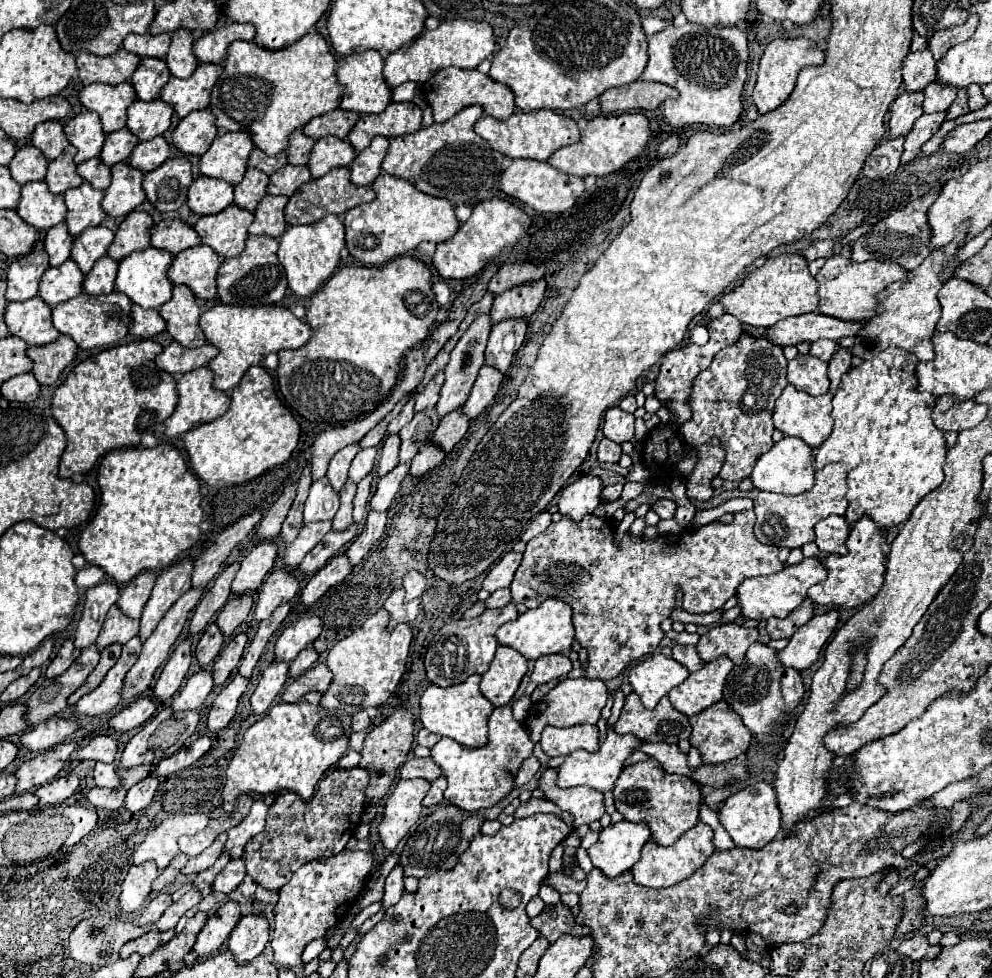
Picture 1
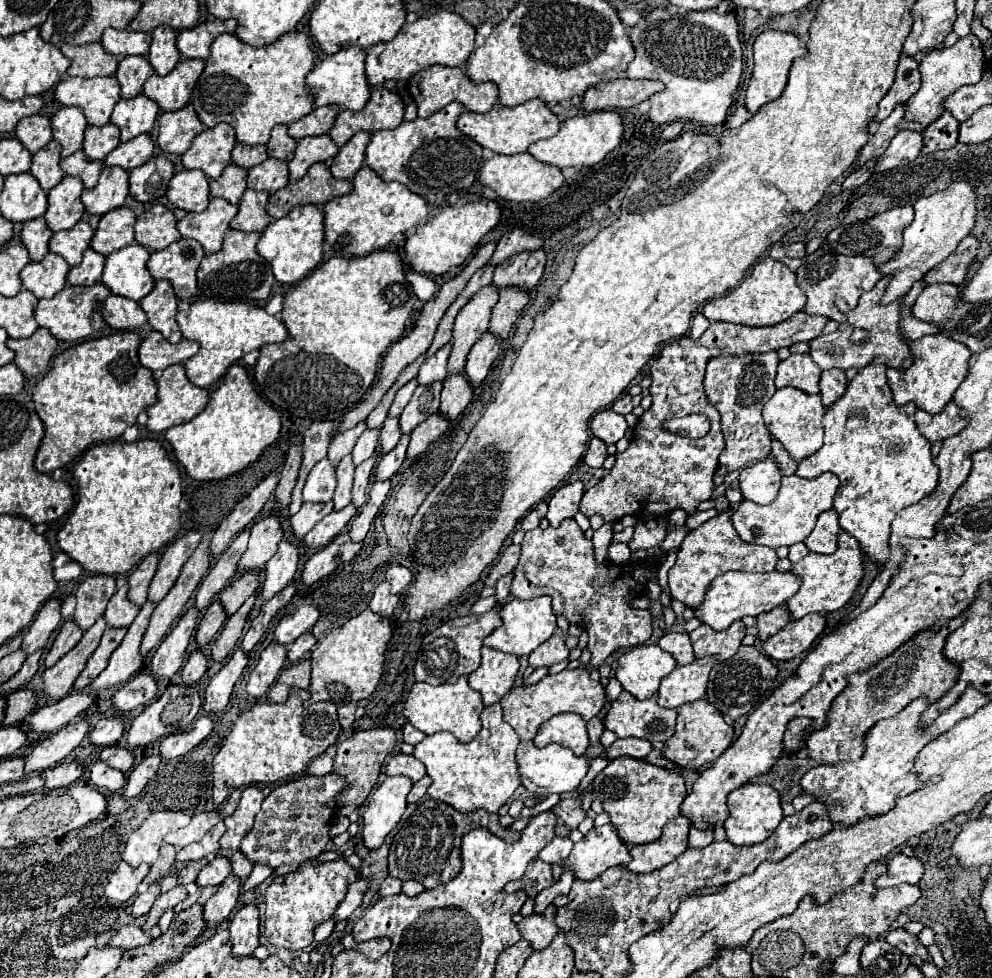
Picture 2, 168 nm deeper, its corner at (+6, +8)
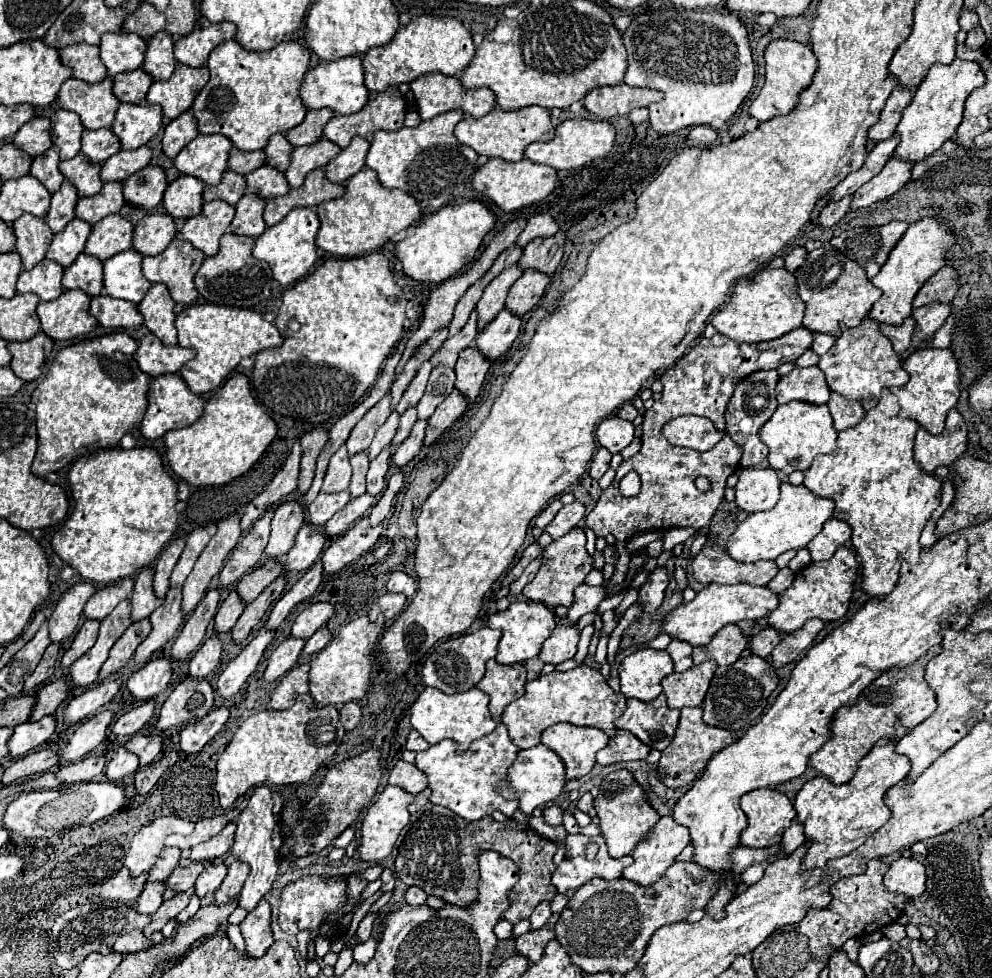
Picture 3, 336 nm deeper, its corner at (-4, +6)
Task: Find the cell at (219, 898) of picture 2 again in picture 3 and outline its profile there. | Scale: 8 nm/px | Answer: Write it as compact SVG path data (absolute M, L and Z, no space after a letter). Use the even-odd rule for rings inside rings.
M233 860L229 866L229 874L225 876L223 884L219 886L219 890L215 892L215 900L217 900L217 906L223 906L227 902L231 902L233 898L239 896L247 876L249 876L249 866L247 864L241 864L237 860Z

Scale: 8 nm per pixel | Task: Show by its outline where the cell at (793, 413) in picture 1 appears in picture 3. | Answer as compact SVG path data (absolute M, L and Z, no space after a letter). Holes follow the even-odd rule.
M791 400L781 404L769 422L759 432L761 440L769 446L769 464L771 468L791 474L795 470L807 470L811 462L821 454L835 452L835 436L837 430L833 428L831 412L825 404L809 404L803 400Z

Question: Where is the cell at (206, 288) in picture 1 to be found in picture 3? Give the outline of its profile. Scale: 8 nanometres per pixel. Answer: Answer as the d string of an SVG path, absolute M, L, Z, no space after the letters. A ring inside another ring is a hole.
M175 238L175 240L167 246L167 250L165 250L163 254L159 254L159 256L145 256L145 258L143 258L143 274L145 274L145 278L147 278L149 282L163 282L163 284L167 284L173 300L175 300L177 304L187 306L187 304L195 302L197 296L199 296L193 278L195 278L197 270L201 268L203 260L205 260L205 254L203 254L199 248L195 248L191 242L187 242L187 240L183 240L183 238Z

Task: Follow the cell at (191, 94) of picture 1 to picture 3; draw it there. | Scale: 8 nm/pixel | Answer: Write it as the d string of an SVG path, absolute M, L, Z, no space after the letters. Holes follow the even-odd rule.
M177 66L173 76L165 82L153 82L147 92L149 104L159 104L163 108L163 116L177 118L185 110L191 108L195 96L209 80L209 70L205 66Z

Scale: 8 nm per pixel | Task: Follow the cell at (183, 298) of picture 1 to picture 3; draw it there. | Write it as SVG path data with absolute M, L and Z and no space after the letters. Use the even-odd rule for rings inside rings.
M153 284L145 298L139 302L139 310L145 318L145 326L163 342L177 344L175 328L175 300L165 284Z

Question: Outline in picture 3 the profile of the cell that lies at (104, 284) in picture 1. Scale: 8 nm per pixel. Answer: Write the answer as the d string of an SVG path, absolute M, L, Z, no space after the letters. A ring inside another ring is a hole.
M81 254L69 268L65 268L63 288L83 290L89 296L97 296L103 290L103 262L97 256Z

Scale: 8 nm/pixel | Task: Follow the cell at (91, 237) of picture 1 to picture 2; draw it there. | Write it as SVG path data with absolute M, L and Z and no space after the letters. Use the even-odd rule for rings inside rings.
M79 220L73 228L55 232L49 240L49 250L63 256L69 266L77 266L81 262L83 252L89 248L93 232L95 230L87 222Z

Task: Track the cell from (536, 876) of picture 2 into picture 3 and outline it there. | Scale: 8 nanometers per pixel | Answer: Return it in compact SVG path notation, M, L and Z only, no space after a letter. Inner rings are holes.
M429 806L407 830L399 854L395 860L395 874L407 886L419 886L427 894L439 896L449 904L467 906L469 900L477 894L477 876L479 864L477 856L481 850L497 850L503 856L515 860L519 868L519 882L513 886L511 892L511 918L505 912L505 920L515 924L523 918L529 918L531 912L539 902L551 902L557 894L557 888L551 884L551 876L555 872L553 856L557 852L557 844L539 836L529 824L507 820L497 822L491 816L485 820L467 822L449 808L443 806Z

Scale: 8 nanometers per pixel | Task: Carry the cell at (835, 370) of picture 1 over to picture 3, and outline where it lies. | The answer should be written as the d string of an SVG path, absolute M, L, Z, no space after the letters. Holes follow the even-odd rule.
M839 392L831 394L831 400L827 406L829 406L831 416L835 420L835 430L845 430L851 424L857 424L857 420L861 420L861 416L865 414L863 404L859 400L851 402L845 396L841 396Z

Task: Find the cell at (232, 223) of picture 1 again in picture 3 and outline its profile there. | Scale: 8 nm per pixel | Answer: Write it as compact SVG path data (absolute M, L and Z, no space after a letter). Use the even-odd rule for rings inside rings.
M221 200L207 202L203 212L195 218L189 218L181 230L181 236L193 242L195 248L201 248L207 256L217 254L221 236L229 230L235 216L235 206Z

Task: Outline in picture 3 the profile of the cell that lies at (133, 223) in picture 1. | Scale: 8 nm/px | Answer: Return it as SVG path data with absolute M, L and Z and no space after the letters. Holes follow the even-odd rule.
M111 214L93 226L87 240L85 254L93 254L101 260L111 258L123 250L133 248L133 224L121 214Z

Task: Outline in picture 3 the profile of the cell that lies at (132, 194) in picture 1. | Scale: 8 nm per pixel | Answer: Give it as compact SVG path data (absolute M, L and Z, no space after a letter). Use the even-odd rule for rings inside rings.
M107 182L103 190L91 198L81 198L75 208L75 216L89 222L97 224L109 214L117 214L125 204L123 198L123 188L121 182Z

